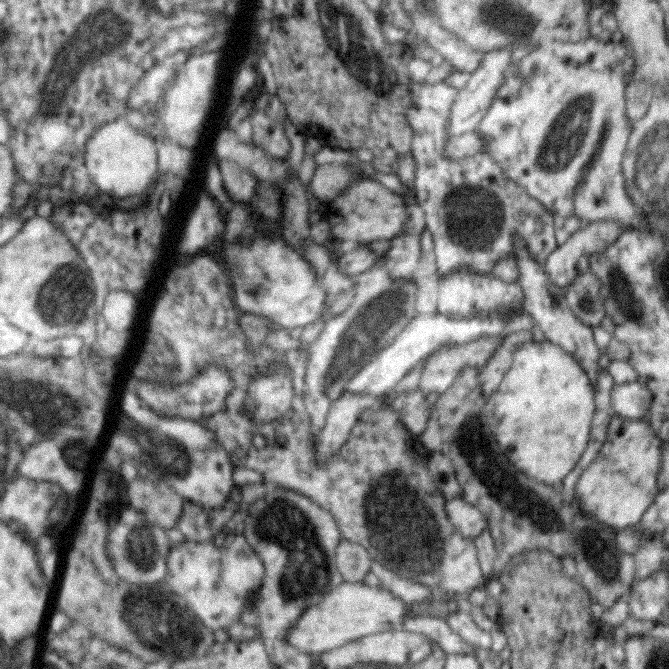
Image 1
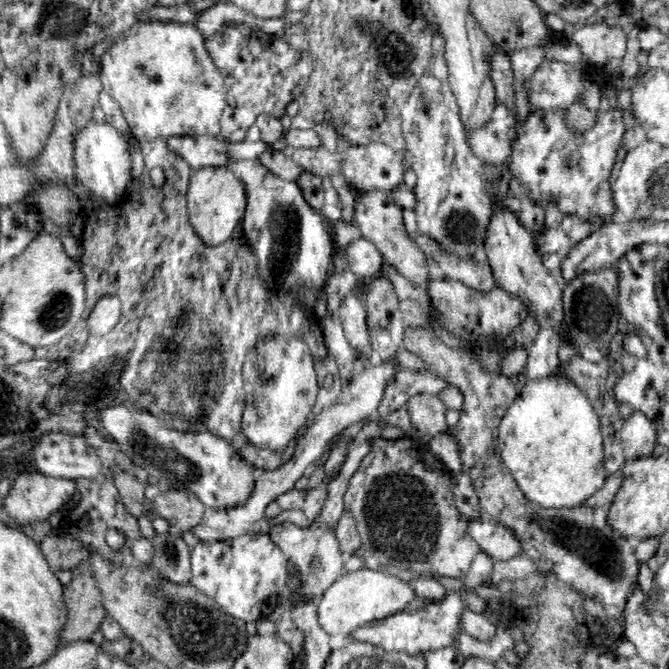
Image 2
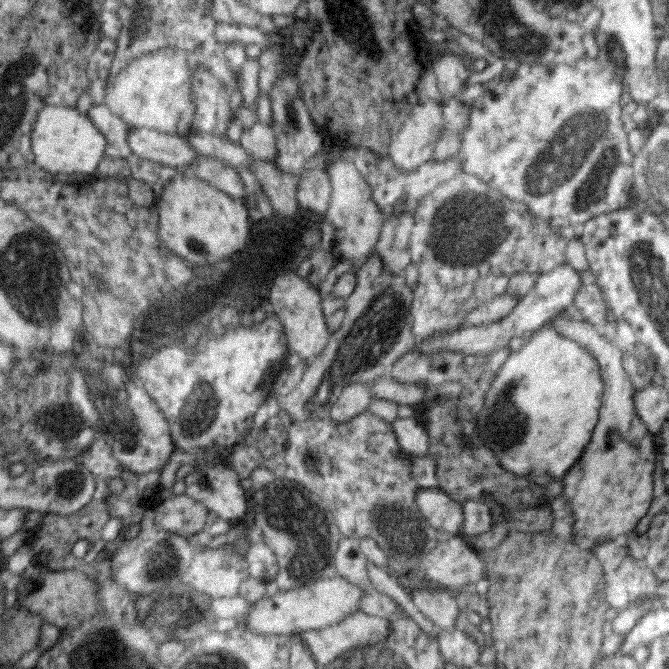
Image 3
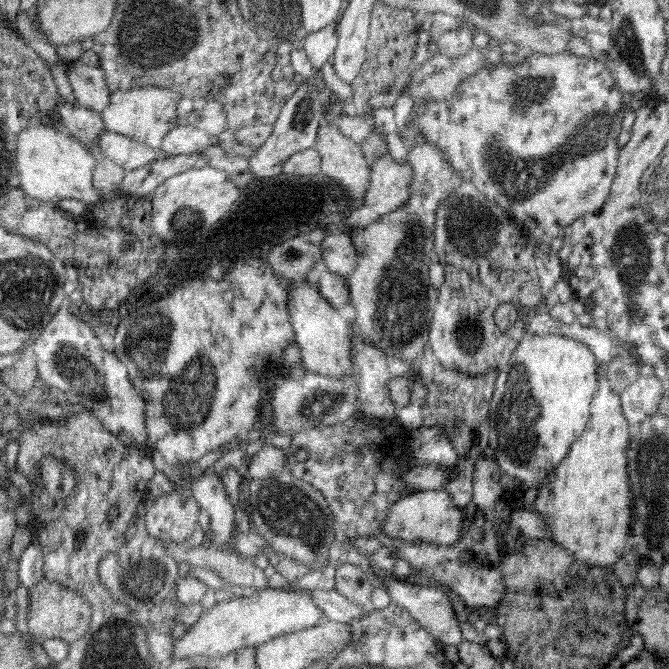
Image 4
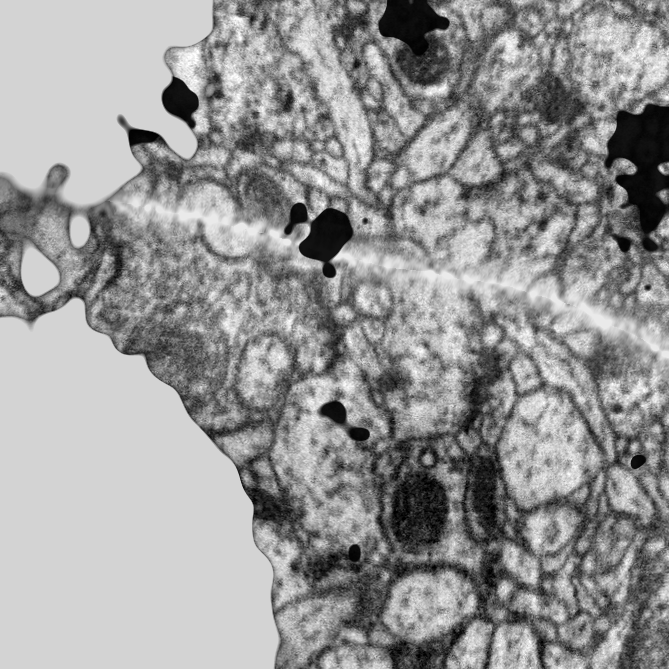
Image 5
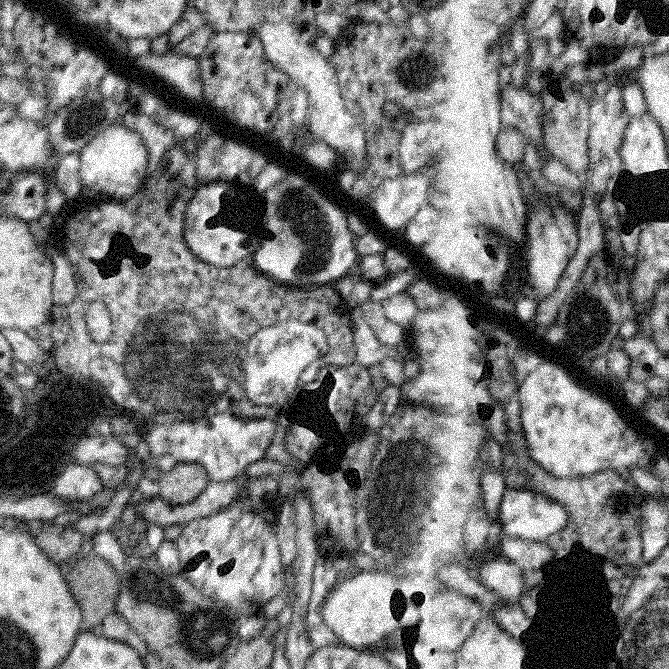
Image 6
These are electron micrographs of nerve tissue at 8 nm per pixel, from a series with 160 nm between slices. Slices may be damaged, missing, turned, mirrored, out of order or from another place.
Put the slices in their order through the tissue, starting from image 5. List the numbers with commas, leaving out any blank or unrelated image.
5, 6, 2, 1, 3, 4

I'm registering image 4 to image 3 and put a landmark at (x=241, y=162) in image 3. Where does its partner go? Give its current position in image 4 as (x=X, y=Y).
(x=244, y=155)

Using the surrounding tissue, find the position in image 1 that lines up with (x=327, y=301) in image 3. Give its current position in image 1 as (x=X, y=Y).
(x=324, y=282)

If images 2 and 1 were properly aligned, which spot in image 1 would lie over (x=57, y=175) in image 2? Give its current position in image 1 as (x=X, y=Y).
(x=82, y=172)

